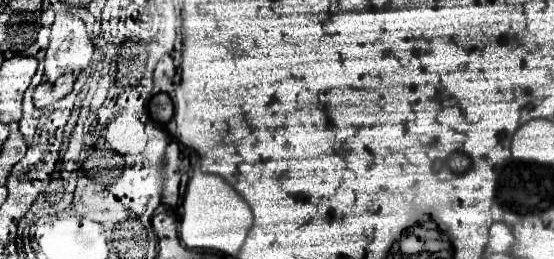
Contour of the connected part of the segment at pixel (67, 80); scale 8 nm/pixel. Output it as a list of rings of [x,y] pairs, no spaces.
[[[64,75],[60,79],[56,79],[54,83],[40,83],[34,89],[34,105],[36,107],[46,107],[52,105],[60,99],[64,99],[74,85],[74,75]]]

